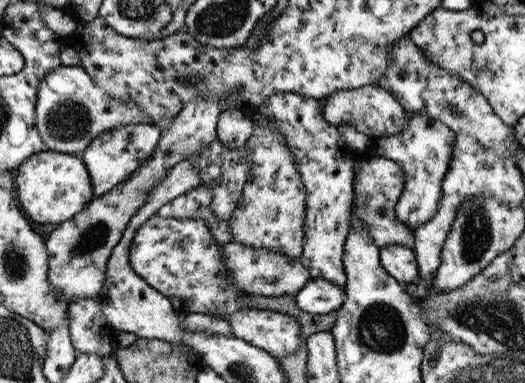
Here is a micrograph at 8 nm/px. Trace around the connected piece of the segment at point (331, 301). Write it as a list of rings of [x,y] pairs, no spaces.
[[[311,279],[294,293],[296,306],[313,315],[328,314],[338,310],[345,299],[345,289],[329,280]]]

